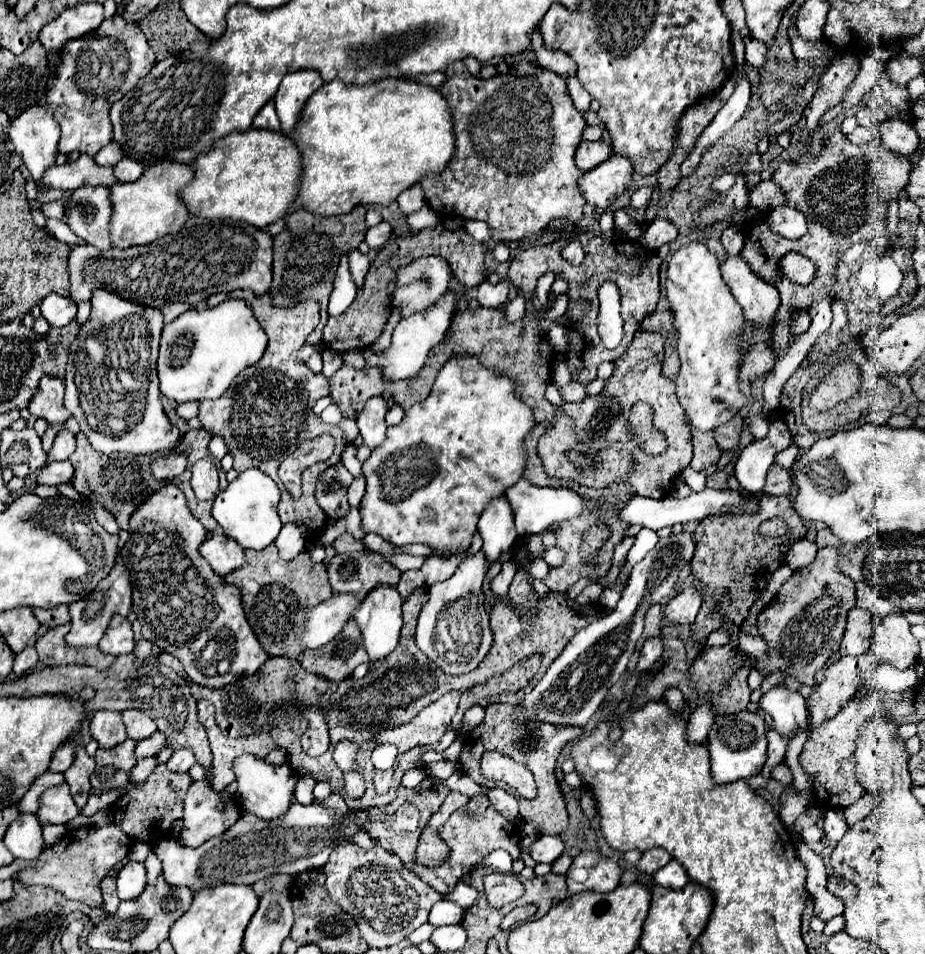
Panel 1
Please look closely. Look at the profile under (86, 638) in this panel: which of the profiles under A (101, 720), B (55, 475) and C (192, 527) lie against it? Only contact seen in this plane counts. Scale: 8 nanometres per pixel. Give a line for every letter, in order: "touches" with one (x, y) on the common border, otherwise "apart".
A: apart
B: apart
C: touches (130, 581)

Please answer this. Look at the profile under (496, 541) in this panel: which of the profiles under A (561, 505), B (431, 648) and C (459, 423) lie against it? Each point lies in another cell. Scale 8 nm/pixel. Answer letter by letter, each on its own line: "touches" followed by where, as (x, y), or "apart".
A: touches (512, 515)
B: touches (484, 557)
C: touches (485, 507)

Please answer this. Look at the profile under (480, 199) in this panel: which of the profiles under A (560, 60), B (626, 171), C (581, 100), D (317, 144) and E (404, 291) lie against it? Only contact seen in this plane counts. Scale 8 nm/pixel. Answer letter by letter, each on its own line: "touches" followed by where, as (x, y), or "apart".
A: touches (551, 72)
B: touches (579, 189)
C: touches (572, 98)
D: touches (452, 133)
E: apart

